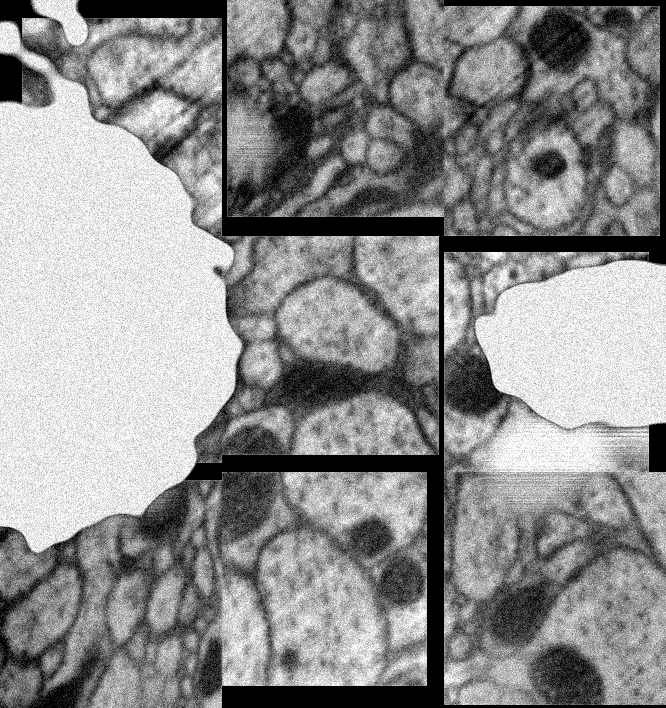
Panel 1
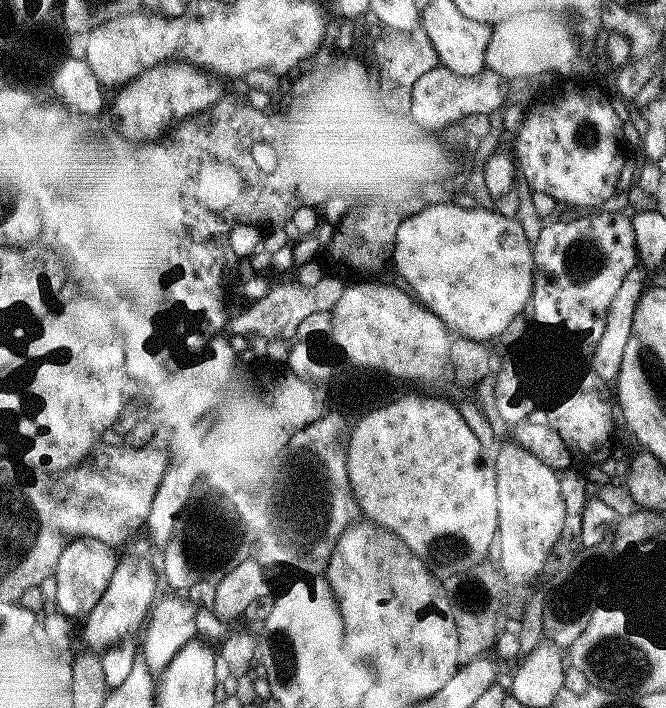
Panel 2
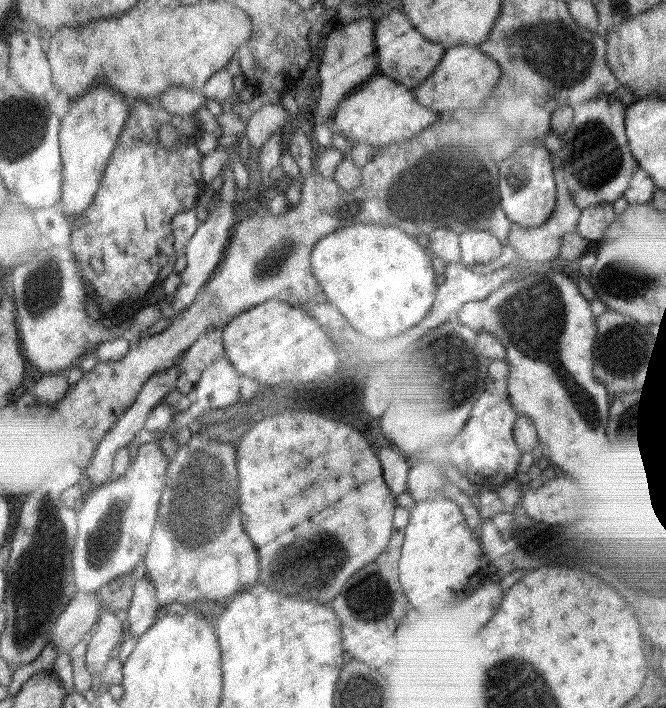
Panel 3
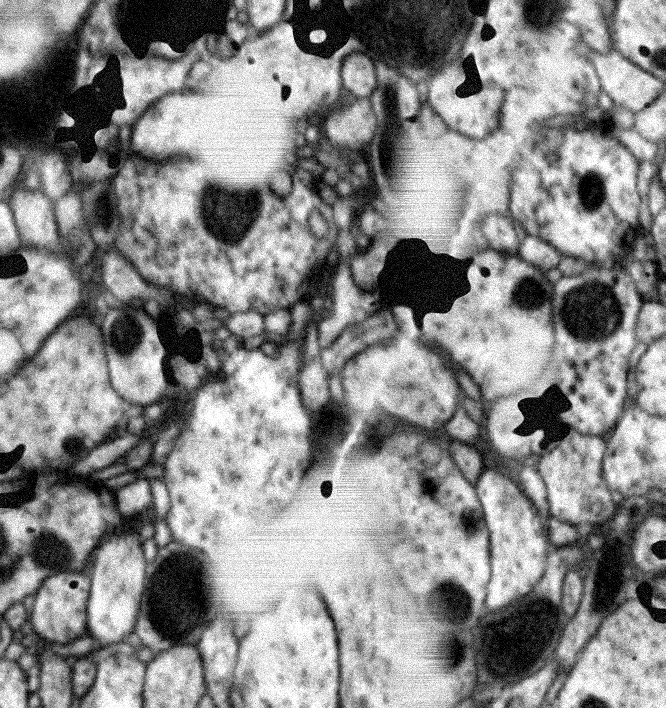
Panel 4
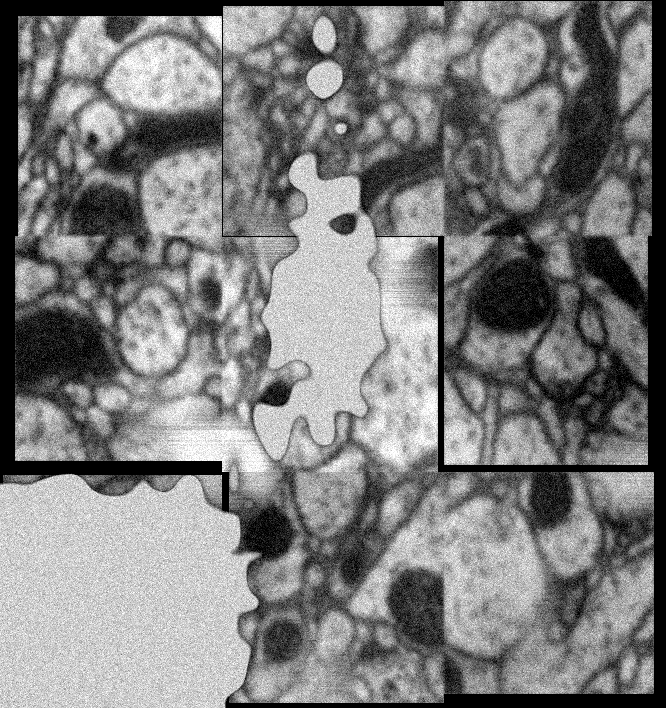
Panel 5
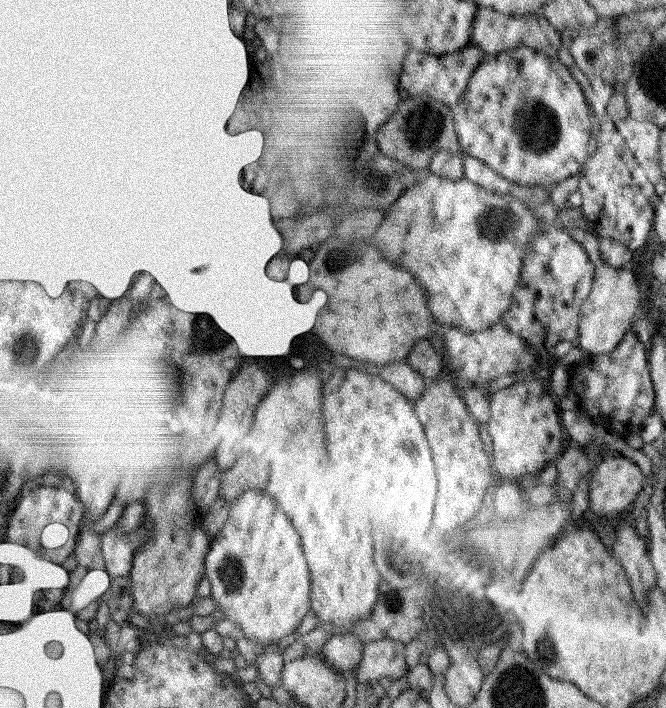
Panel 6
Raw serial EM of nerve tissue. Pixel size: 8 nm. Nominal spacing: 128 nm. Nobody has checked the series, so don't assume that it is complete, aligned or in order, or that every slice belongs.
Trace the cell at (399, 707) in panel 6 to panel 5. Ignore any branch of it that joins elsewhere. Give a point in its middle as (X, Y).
(285, 641)

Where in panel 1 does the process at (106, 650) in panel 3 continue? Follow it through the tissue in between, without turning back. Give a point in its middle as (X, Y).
(167, 663)

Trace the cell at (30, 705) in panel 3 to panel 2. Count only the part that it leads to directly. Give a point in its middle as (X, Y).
(186, 698)

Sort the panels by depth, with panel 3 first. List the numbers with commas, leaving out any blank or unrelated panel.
3, 5, 1, 2, 4, 6

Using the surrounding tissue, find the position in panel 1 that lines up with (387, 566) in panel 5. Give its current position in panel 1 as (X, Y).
(536, 642)

